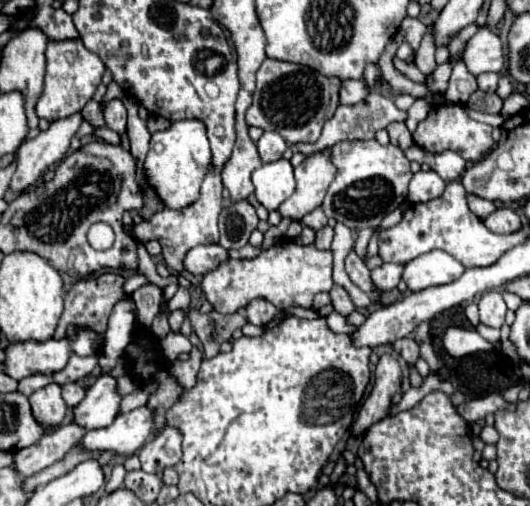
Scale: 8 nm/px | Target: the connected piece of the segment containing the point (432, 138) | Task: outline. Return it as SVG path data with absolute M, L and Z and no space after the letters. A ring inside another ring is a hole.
M446 104L432 106L432 110L428 112L428 116L418 124L418 128L416 128L416 132L414 132L412 138L426 152L440 154L444 150L454 150L454 152L458 152L470 164L482 160L494 148L492 126L470 120L466 116L466 112L464 112L462 106L446 106Z

